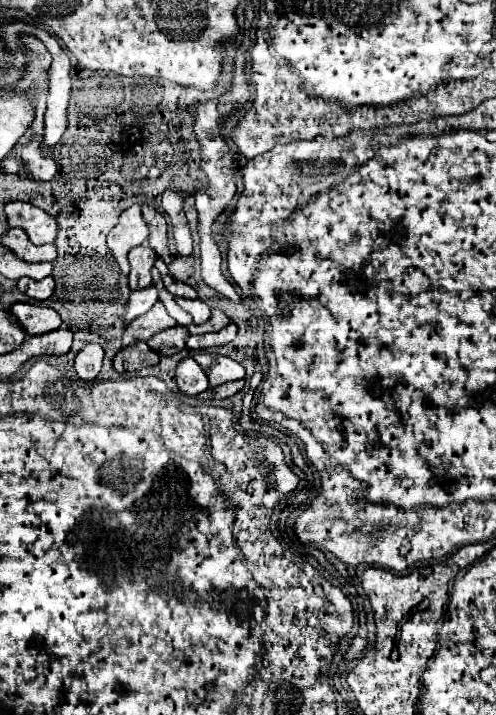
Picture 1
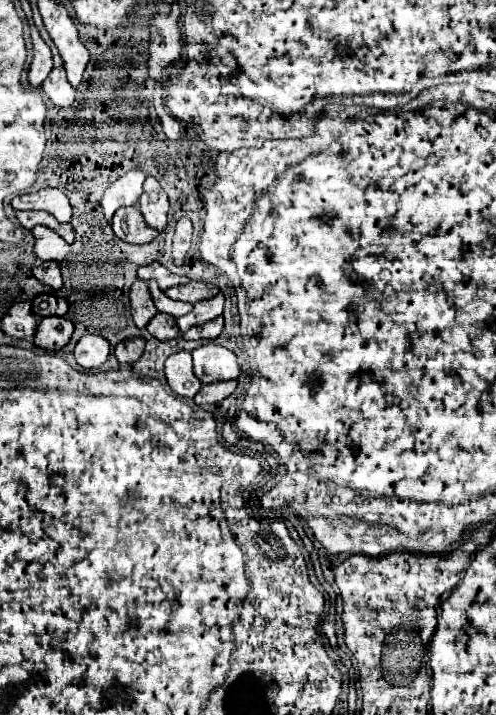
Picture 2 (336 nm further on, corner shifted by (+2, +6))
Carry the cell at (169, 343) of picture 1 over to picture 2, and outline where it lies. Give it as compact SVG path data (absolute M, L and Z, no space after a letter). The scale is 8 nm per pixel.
M157 314L153 316L153 320L147 324L147 332L161 340L161 342L167 342L167 340L175 340L181 336L179 328L177 328L177 320L169 314Z

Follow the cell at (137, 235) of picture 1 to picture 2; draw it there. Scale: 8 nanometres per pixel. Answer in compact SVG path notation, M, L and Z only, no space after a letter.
M129 172L105 190L101 206L103 206L103 214L105 214L107 224L113 224L113 216L119 208L137 204L139 196L143 192L143 182L145 182L143 172Z

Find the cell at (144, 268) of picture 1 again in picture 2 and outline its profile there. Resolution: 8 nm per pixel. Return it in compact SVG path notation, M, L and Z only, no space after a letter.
M137 206L133 208L121 208L117 212L117 218L113 218L113 232L117 238L121 238L127 244L151 244L159 232L155 228L149 228L139 212Z

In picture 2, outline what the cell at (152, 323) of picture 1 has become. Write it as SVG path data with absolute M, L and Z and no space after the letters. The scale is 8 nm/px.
M135 280L129 296L131 296L133 322L137 324L137 328L145 328L147 322L157 314L157 308L153 304L153 298L151 298L147 282L145 280Z

